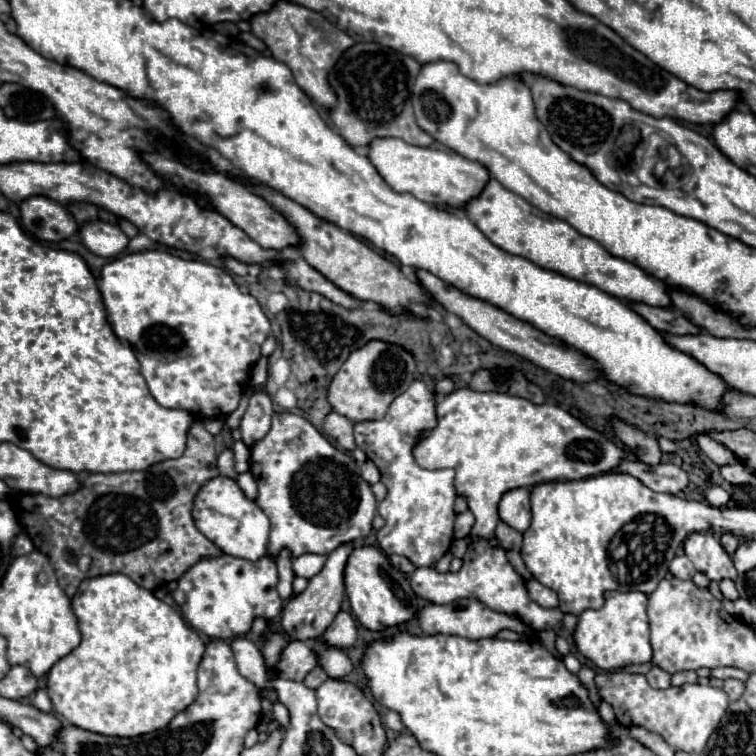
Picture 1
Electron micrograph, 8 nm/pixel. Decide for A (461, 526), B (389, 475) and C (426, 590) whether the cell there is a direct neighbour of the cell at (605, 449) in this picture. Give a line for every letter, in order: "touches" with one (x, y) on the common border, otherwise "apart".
A: touches (473, 523)
B: touches (439, 467)
C: touches (482, 538)

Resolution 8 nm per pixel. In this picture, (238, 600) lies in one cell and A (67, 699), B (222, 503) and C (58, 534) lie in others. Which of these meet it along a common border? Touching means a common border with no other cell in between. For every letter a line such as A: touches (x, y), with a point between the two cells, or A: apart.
A: touches (187, 621)
B: touches (244, 557)
C: touches (197, 562)

